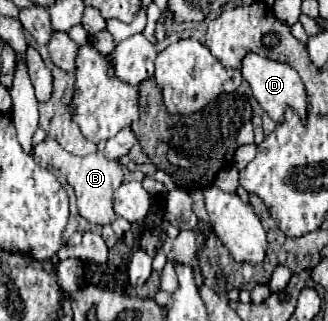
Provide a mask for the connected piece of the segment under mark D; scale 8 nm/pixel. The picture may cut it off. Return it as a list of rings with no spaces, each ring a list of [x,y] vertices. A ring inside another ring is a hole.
[[[248,52],[242,60],[242,76],[244,80],[250,84],[252,92],[254,92],[254,98],[258,100],[258,104],[266,110],[266,114],[274,120],[274,122],[282,122],[284,120],[284,108],[286,106],[292,106],[302,120],[306,120],[306,90],[304,90],[304,84],[298,76],[298,72],[290,66],[290,64],[284,64],[284,62],[276,62],[276,60],[270,60],[270,58],[264,58],[260,54],[254,54],[254,52]]]

